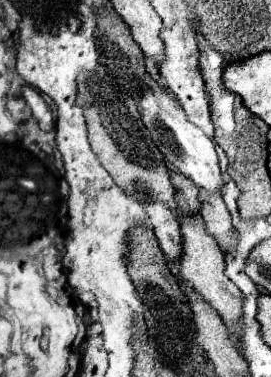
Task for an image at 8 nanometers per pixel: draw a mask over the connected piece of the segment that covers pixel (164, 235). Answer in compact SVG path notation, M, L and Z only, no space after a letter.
M148 203L146 213L158 237L162 253L170 263L178 263L182 257L182 233L180 233L180 223L176 219L176 213L164 207L162 203Z

